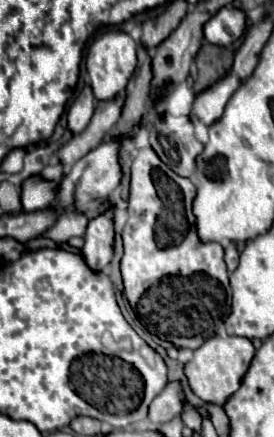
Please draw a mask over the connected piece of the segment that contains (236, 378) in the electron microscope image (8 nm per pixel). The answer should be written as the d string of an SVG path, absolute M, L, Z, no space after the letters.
M210 337L200 349L194 351L194 359L184 365L188 383L192 391L204 401L214 403L218 407L224 407L228 397L240 389L240 381L244 379L244 373L248 371L248 365L252 363L256 349L250 339L246 337Z

